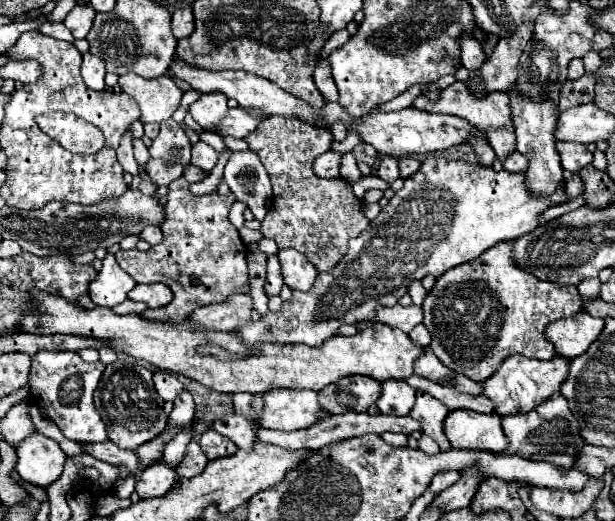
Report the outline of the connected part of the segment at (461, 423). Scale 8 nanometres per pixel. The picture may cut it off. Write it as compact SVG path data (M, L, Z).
M467 409L451 411L445 419L445 435L451 447L457 449L481 449L481 451L505 451L509 439L503 433L501 417L491 413L477 413Z

